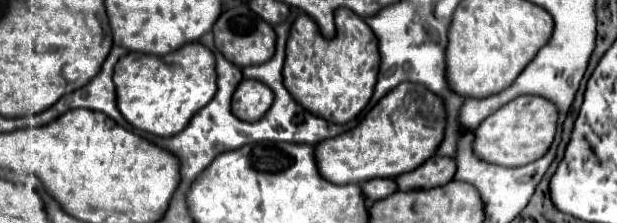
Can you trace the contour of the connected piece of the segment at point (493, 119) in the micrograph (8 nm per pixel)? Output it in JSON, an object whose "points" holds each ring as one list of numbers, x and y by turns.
{"points":[[519,96,485,118,475,130,475,156,497,166,517,168,539,160,551,146,557,126,557,108,539,96]]}

